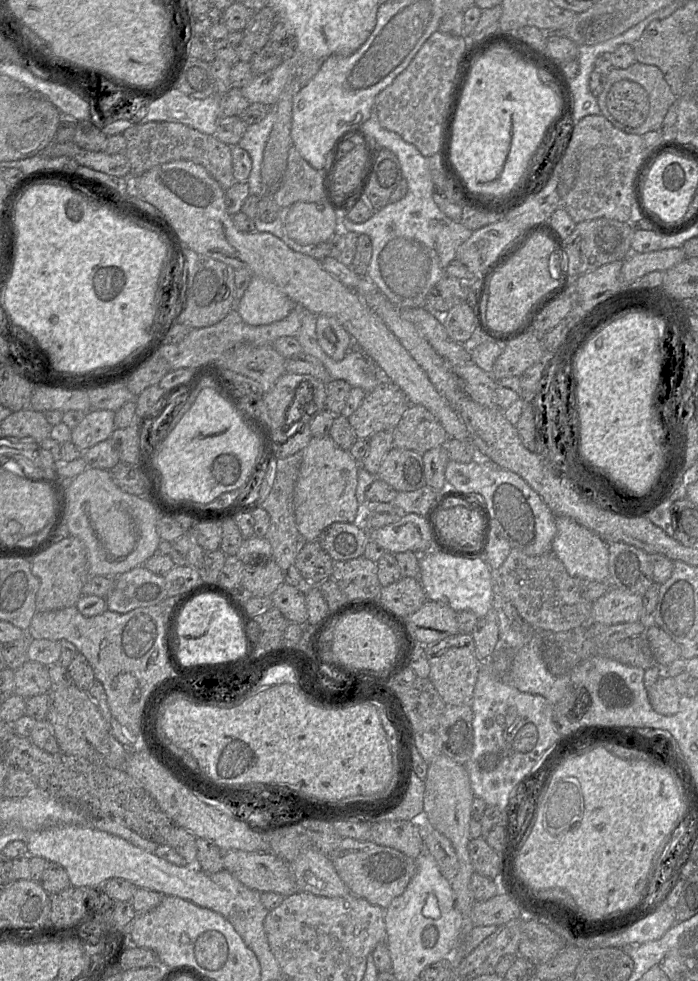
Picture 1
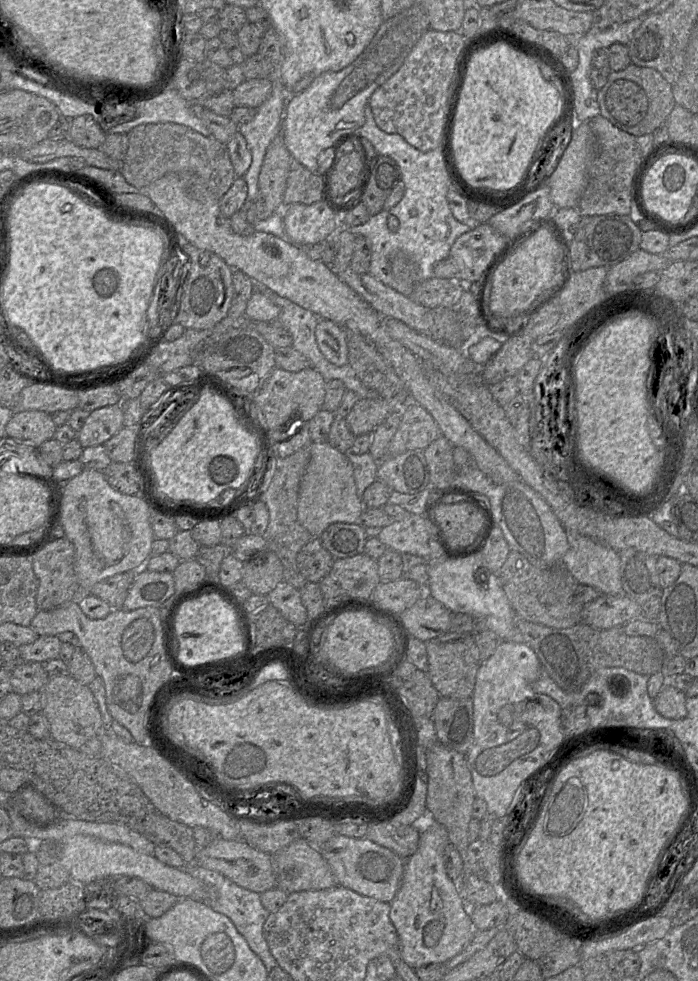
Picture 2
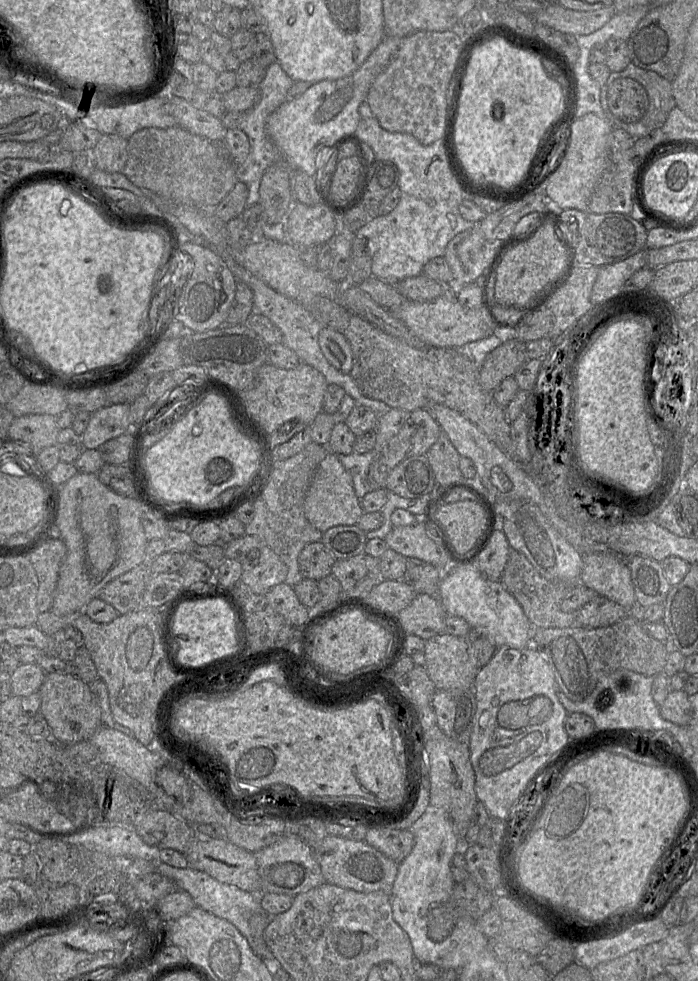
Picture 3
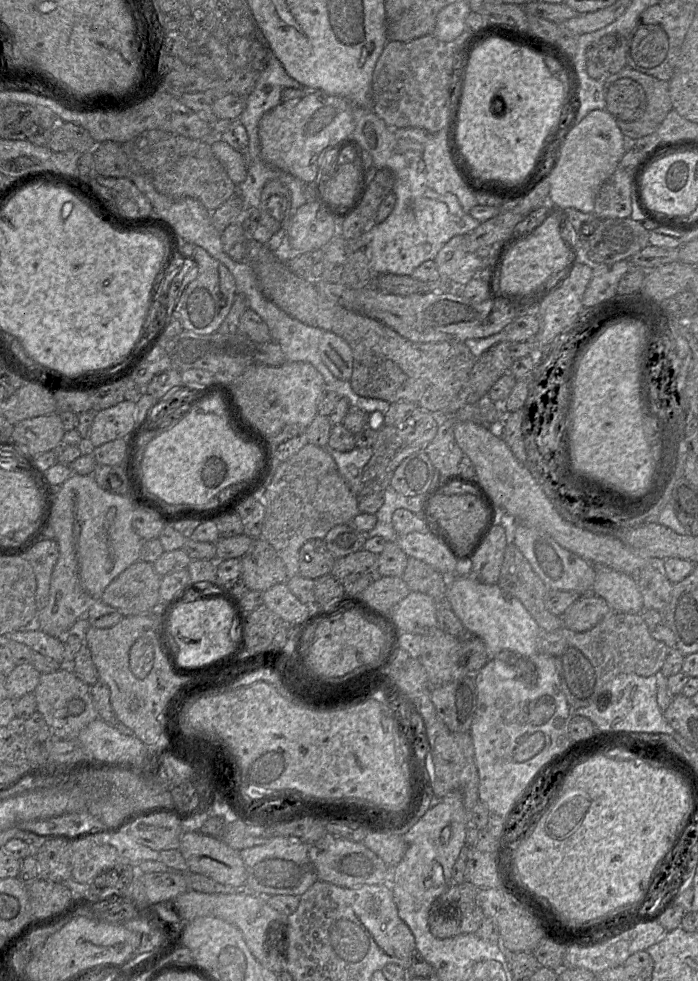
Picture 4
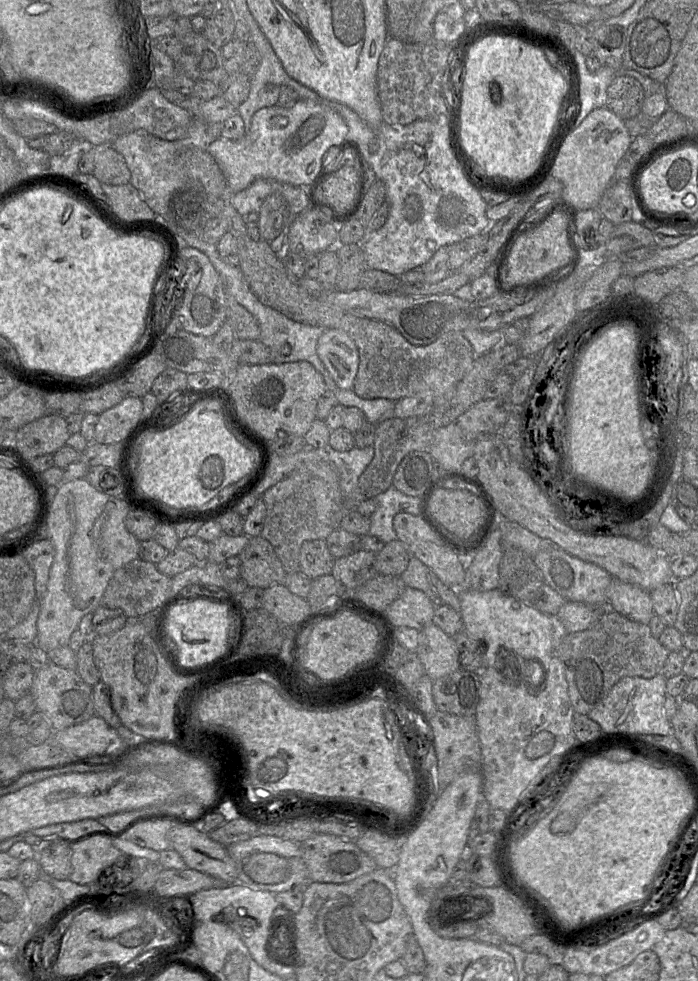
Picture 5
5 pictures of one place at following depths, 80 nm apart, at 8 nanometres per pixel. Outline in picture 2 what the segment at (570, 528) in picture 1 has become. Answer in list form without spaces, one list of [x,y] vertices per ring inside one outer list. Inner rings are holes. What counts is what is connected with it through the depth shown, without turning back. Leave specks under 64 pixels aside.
[[[569,534],[569,549],[560,564],[578,584],[592,586],[605,595],[623,595],[619,552],[592,538]]]

